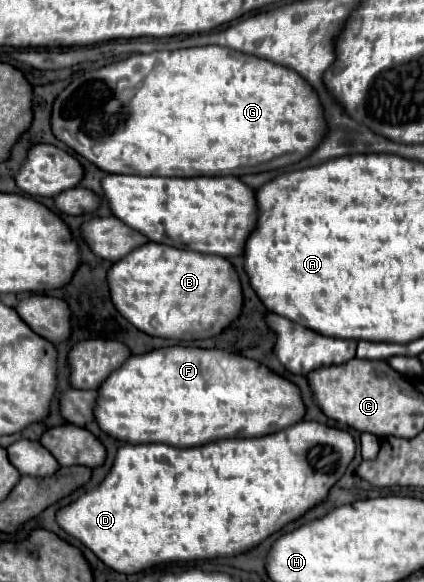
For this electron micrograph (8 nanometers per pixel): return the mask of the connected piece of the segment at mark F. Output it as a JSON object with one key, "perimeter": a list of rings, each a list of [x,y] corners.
{"perimeter":[[[181,345],[153,349],[143,355],[131,355],[101,383],[97,393],[97,405],[93,407],[95,421],[107,435],[127,443],[165,441],[169,445],[189,447],[237,435],[257,437],[281,431],[301,421],[305,413],[299,389],[287,379],[269,371],[259,361],[221,349],[199,349]]]}

